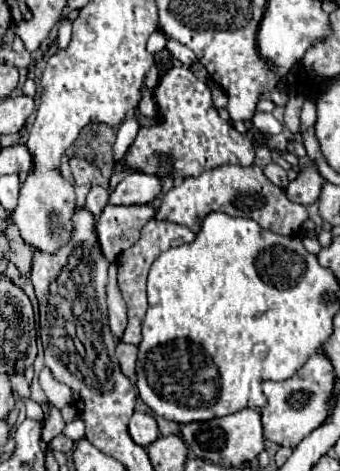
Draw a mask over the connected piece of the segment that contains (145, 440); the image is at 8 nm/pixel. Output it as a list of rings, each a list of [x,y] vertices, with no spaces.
[[[136,411],[128,423],[128,431],[130,431],[130,437],[142,445],[142,447],[148,447],[150,443],[154,443],[160,435],[158,431],[158,423],[152,415],[146,415],[142,411]]]

